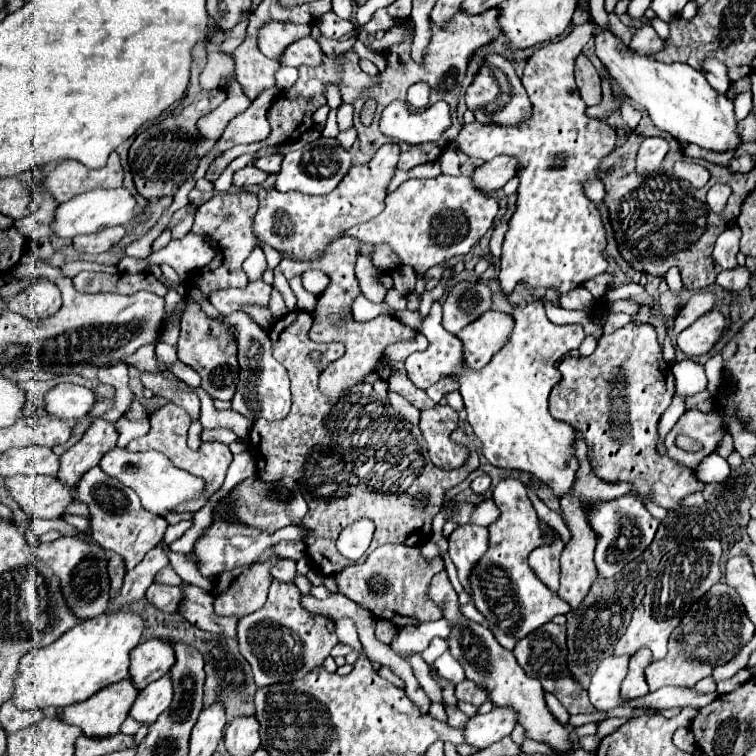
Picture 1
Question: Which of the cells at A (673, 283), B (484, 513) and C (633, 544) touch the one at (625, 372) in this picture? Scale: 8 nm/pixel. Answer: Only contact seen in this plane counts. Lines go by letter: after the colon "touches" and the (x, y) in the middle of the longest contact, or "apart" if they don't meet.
A: apart
B: apart
C: touches (636, 495)

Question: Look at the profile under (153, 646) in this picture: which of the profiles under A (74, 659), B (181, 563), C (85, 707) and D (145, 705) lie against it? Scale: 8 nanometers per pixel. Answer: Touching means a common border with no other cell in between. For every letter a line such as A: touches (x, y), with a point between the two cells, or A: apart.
A: touches (129, 658)
B: apart
C: touches (132, 684)
D: touches (152, 681)

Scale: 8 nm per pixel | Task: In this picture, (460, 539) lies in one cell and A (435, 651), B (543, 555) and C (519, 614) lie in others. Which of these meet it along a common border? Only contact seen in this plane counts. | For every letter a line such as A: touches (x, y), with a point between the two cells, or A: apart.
A: apart
B: apart
C: touches (479, 562)

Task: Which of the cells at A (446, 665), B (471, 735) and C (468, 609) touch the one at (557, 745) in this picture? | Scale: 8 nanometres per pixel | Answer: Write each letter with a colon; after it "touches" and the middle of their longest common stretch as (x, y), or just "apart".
A: touches (458, 662)
B: touches (510, 708)
C: touches (470, 619)

